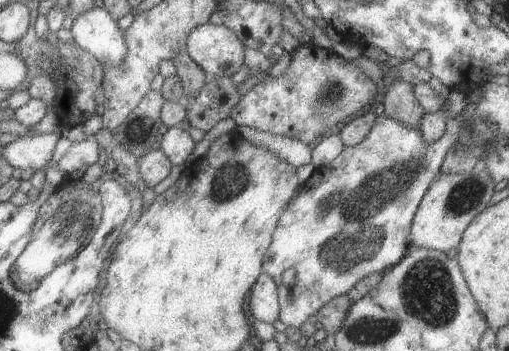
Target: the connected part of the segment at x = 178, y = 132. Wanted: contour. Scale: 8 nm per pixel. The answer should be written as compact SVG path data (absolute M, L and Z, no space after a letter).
M183 125L164 130L159 141L161 150L172 165L186 164L196 144L189 135L187 126Z

